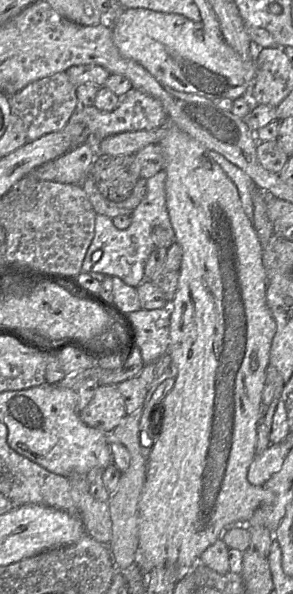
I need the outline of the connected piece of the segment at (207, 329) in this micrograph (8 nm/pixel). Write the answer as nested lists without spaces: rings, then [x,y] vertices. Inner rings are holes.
[[[172,125],[169,129],[167,135],[158,143],[161,146],[163,155],[164,155],[164,168],[163,171],[166,173],[166,180],[165,180],[165,195],[166,195],[166,207],[170,219],[170,223],[175,235],[175,242],[179,244],[182,248],[182,260],[180,266],[180,274],[178,279],[178,286],[175,296],[170,304],[170,326],[169,326],[169,343],[167,348],[167,353],[170,355],[172,360],[172,365],[170,367],[170,371],[172,371],[172,377],[175,378],[174,385],[171,390],[165,395],[162,400],[162,421],[161,425],[158,428],[155,428],[155,440],[152,444],[151,450],[149,452],[147,462],[146,462],[146,478],[145,483],[140,495],[139,503],[138,503],[138,556],[136,559],[136,564],[139,569],[142,571],[144,576],[147,576],[155,567],[158,566],[175,566],[180,570],[186,571],[191,570],[200,562],[201,554],[210,546],[212,545],[217,539],[221,538],[222,534],[231,526],[233,525],[240,525],[243,522],[246,522],[248,518],[250,518],[253,513],[258,509],[261,505],[271,505],[272,502],[275,500],[275,494],[268,488],[264,486],[254,486],[250,484],[247,480],[247,472],[248,468],[255,456],[255,448],[256,448],[256,441],[257,441],[257,424],[258,421],[264,412],[264,407],[262,405],[262,391],[265,382],[265,375],[266,370],[269,366],[269,358],[270,358],[270,348],[273,337],[276,332],[276,323],[272,317],[272,314],[268,308],[267,301],[266,301],[266,290],[268,286],[268,279],[266,276],[266,272],[262,263],[262,245],[259,241],[257,233],[254,229],[252,221],[247,217],[245,214],[243,207],[241,205],[241,201],[239,198],[239,194],[237,191],[236,186],[230,180],[230,178],[226,175],[223,169],[209,156],[209,151],[197,140],[190,137],[187,133],[180,130],[179,128]]]

